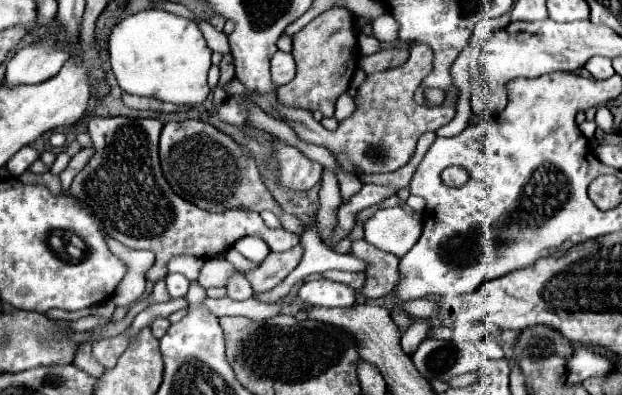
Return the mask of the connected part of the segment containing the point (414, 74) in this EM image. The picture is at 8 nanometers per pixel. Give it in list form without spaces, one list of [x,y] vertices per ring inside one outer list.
[[[414,42],[410,46],[410,58],[402,66],[366,76],[364,84],[356,90],[354,96],[356,110],[348,118],[344,118],[334,132],[326,130],[320,122],[316,122],[308,110],[288,108],[282,104],[278,104],[278,110],[282,112],[284,120],[294,128],[298,138],[314,142],[318,146],[326,146],[334,154],[336,164],[342,172],[354,176],[394,172],[412,158],[416,142],[424,132],[438,130],[456,116],[459,95],[455,92],[459,91],[455,88],[452,88],[452,92],[448,92],[444,103],[439,106],[420,106],[414,100],[414,92],[430,73],[430,66],[432,66],[432,50],[428,48],[428,44]]]

